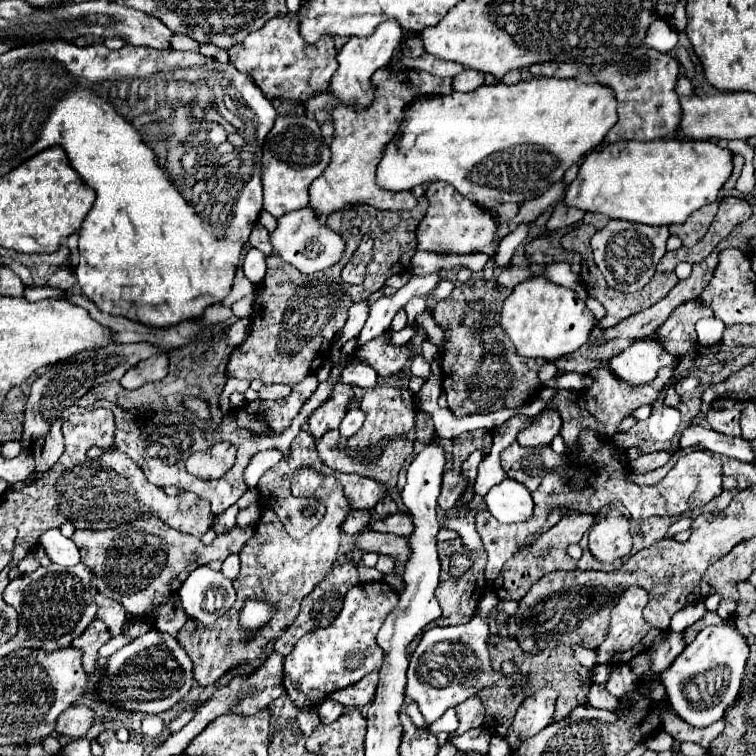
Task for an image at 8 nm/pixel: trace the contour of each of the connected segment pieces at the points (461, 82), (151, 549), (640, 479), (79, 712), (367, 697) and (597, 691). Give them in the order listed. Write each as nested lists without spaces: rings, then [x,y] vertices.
[[[465,70],[463,74],[457,74],[453,78],[453,88],[457,92],[473,92],[475,88],[479,88],[485,82],[485,74],[477,72],[477,70]]]
[[[153,516],[121,524],[105,532],[75,530],[73,534],[73,542],[81,550],[81,562],[89,566],[99,578],[99,592],[117,600],[131,618],[143,616],[149,610],[167,604],[171,594],[181,586],[181,582],[185,582],[191,570],[211,564],[213,560],[225,560],[229,554],[239,552],[249,542],[249,538],[249,526],[235,526],[219,534],[211,544],[203,544],[201,540],[181,534]]]
[[[673,454],[665,466],[644,474],[630,472],[628,478],[640,486],[655,485],[660,482],[665,477],[665,475],[667,475],[667,473],[673,468],[676,462],[677,454]]]
[[[83,704],[71,706],[69,710],[59,714],[55,732],[61,736],[69,736],[69,738],[83,738],[93,724],[93,716],[95,712],[89,706],[83,706]]]
[[[371,672],[363,680],[333,692],[331,698],[335,702],[343,704],[345,708],[363,708],[369,702],[373,702],[373,694],[375,694],[375,688],[377,688],[377,678],[379,678],[379,674]]]
[[[593,684],[591,686],[587,704],[593,706],[593,708],[605,708],[605,710],[611,710],[611,712],[615,712],[619,708],[619,700],[615,696],[611,696],[607,692],[607,688],[601,686],[601,684]]]

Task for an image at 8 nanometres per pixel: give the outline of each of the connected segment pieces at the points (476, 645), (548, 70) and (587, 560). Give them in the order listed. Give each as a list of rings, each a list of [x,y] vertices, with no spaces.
[[[495,593],[484,596],[479,602],[481,615],[475,616],[471,622],[463,626],[447,626],[447,628],[429,628],[417,650],[411,656],[409,672],[407,672],[407,696],[419,704],[419,710],[425,718],[425,728],[429,728],[437,718],[445,714],[447,708],[453,708],[479,690],[493,686],[499,676],[491,666],[487,638],[489,638],[488,614],[497,605],[499,598]]]
[[[539,62],[529,66],[531,76],[553,76],[557,70],[557,62]]]
[[[586,531],[583,538],[581,538],[581,542],[579,542],[579,546],[583,548],[583,556],[581,556],[581,560],[578,561],[577,567],[581,570],[596,570],[601,572],[611,572],[619,569],[621,563],[626,561],[626,557],[617,559],[611,564],[597,562],[597,560],[589,554],[588,534],[589,532]]]

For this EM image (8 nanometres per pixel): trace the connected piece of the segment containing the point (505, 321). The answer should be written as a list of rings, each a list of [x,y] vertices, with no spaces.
[[[533,276],[531,280],[515,286],[511,296],[505,300],[501,310],[501,326],[507,330],[521,356],[557,360],[579,350],[589,340],[595,318],[573,290],[551,284],[543,276]]]

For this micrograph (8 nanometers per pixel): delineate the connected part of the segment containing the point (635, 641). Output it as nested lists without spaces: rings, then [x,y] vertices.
[[[631,586],[629,590],[625,590],[619,598],[619,602],[615,604],[615,608],[611,610],[611,628],[609,628],[609,636],[607,640],[597,648],[597,660],[599,664],[627,664],[629,660],[633,660],[637,654],[647,652],[651,648],[651,642],[655,640],[655,636],[659,634],[659,630],[647,626],[647,622],[643,620],[643,608],[647,606],[649,596],[645,594],[643,588]]]

